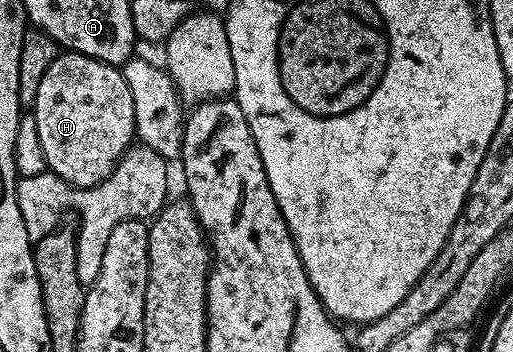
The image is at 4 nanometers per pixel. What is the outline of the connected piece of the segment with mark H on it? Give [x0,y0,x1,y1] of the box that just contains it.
[31,52,136,190]

